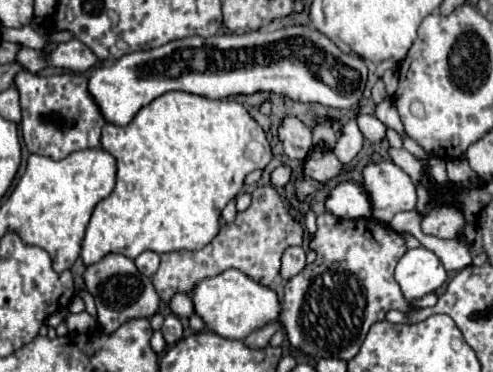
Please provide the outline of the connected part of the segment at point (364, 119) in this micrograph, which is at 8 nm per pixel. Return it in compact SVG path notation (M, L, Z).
M360 114L360 116L358 116L358 126L360 126L364 138L368 138L370 142L384 140L386 126L384 126L380 120L376 120L374 116L370 116L370 114Z

